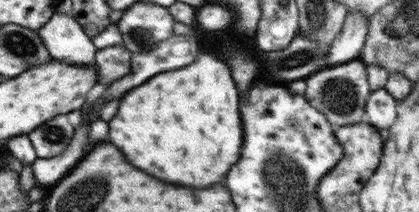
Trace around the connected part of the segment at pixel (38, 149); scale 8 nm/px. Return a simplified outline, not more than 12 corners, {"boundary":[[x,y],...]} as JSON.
{"boundary":[[65,116],[47,120],[28,139],[36,158],[48,159],[69,144]]}

